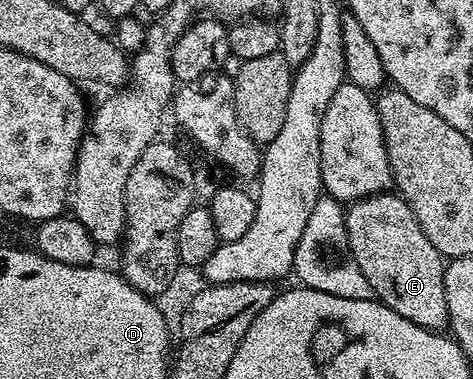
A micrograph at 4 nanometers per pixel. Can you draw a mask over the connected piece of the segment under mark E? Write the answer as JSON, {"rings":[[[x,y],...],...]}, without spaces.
{"rings":[[[388,191],[372,197],[363,197],[359,201],[350,202],[346,206],[347,218],[346,248],[351,248],[350,260],[361,267],[361,275],[369,279],[369,287],[373,287],[375,297],[382,305],[397,311],[401,319],[409,319],[409,323],[417,323],[417,327],[443,331],[448,328],[447,304],[445,303],[445,258],[425,239],[425,231],[417,223],[409,203],[400,197],[398,192]]]}

